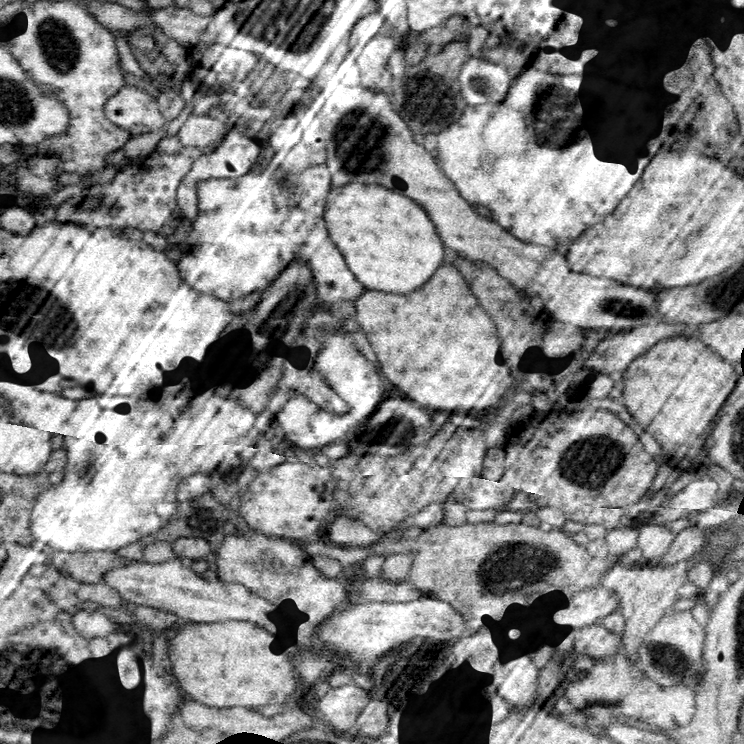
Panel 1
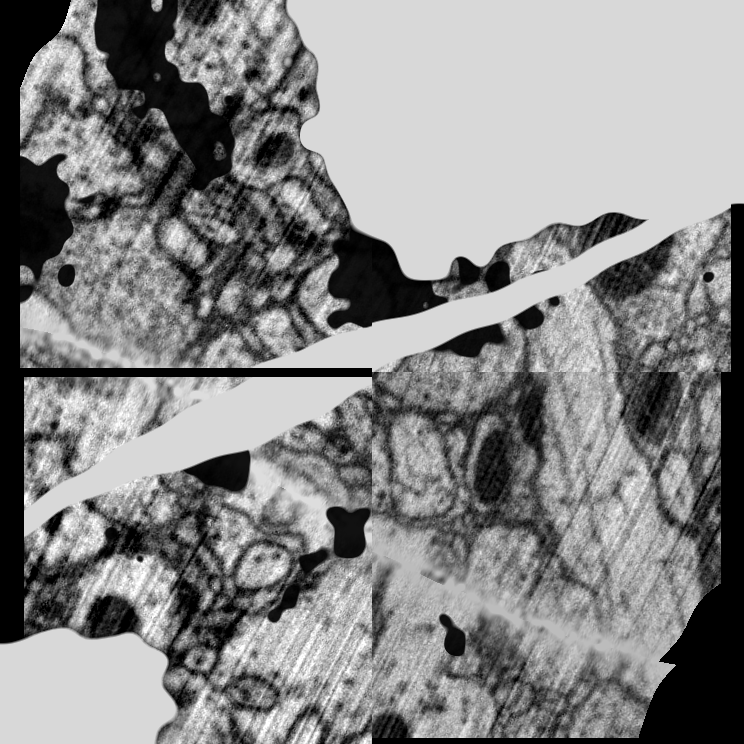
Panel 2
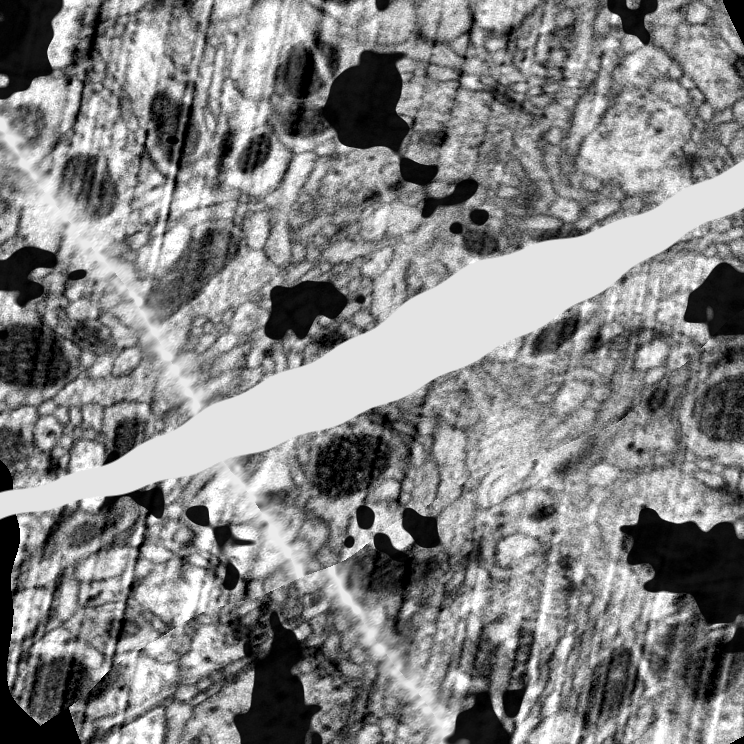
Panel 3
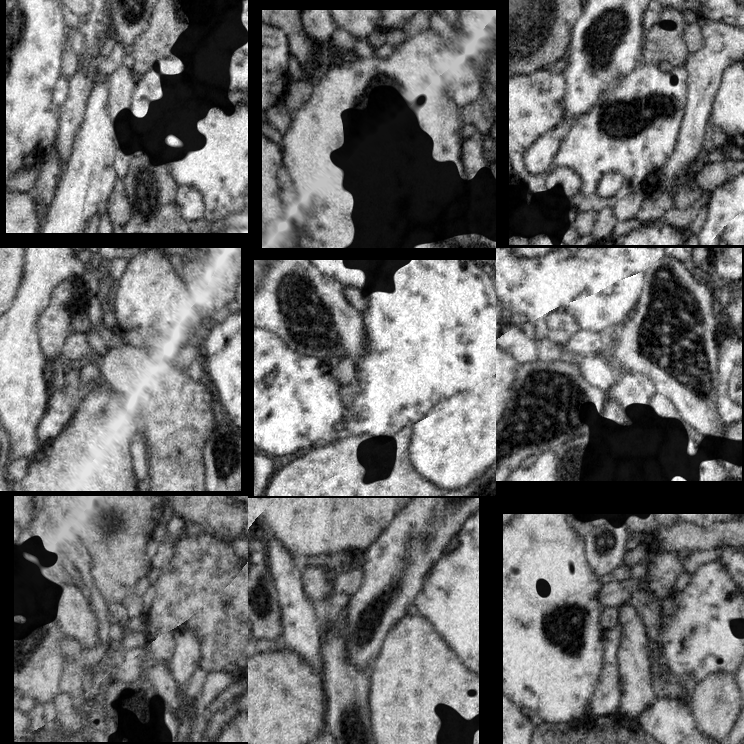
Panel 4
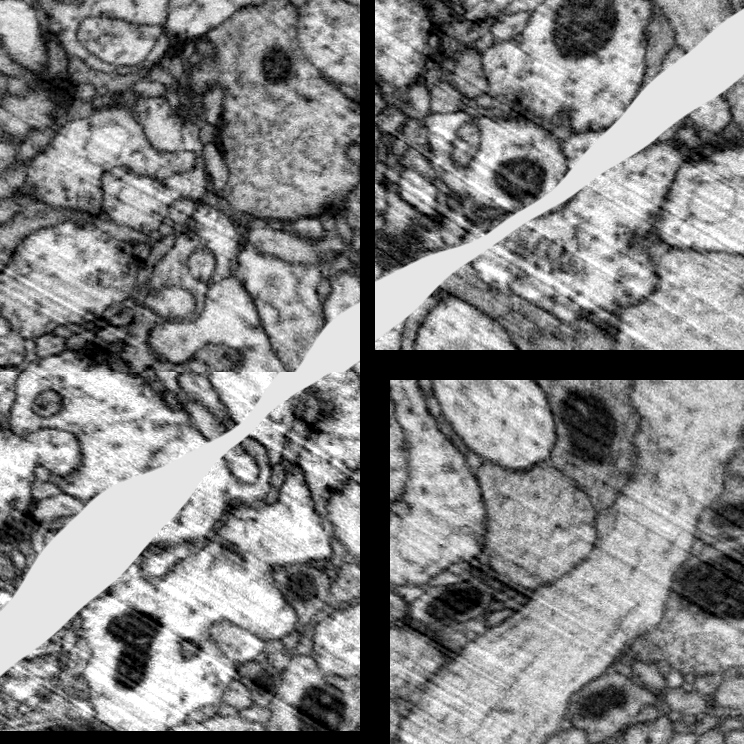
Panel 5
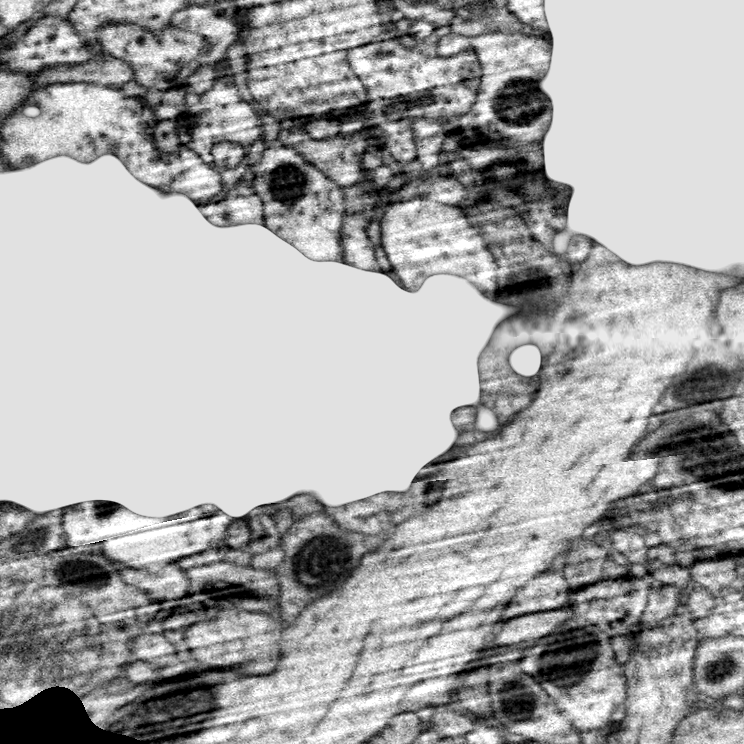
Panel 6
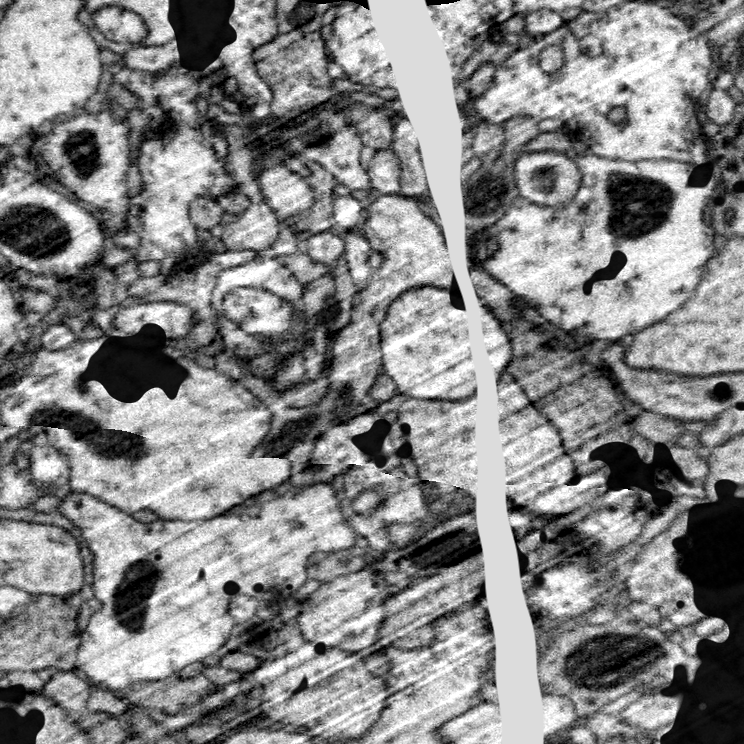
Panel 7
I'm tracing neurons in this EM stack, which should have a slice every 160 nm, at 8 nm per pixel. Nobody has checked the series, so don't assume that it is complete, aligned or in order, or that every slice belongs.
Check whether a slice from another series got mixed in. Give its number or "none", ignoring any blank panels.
3

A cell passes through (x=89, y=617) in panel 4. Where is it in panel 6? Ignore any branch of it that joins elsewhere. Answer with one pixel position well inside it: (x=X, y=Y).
(x=526, y=630)

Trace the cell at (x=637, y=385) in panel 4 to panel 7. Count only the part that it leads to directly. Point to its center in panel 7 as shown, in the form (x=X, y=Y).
(x=408, y=135)

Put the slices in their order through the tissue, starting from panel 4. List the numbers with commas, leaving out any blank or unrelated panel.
4, 1, 7, 2, 5, 6

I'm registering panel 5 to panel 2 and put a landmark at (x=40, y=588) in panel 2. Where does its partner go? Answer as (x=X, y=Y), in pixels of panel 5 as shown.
(x=16, y=195)

